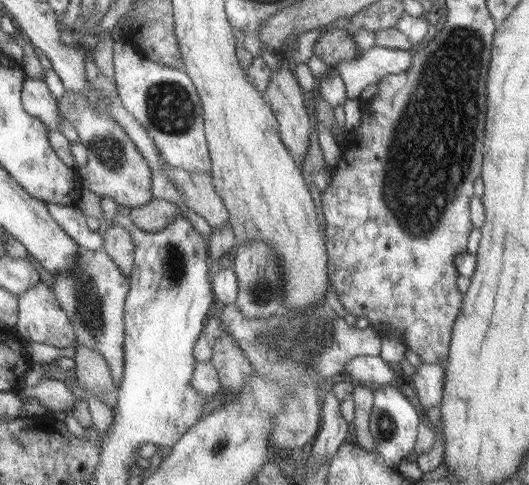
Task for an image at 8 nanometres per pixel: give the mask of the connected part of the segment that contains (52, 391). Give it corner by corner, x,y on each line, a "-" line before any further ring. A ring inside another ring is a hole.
43,378
32,387
20,387
17,394
23,401
28,398
38,400
50,411
68,411
74,407
75,396
71,388
62,380

